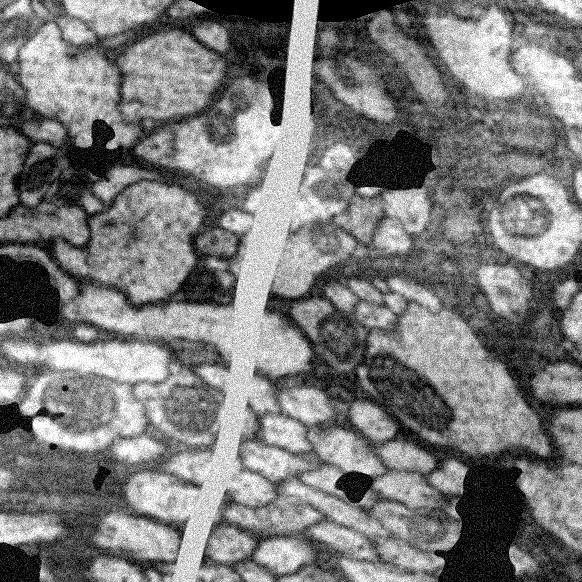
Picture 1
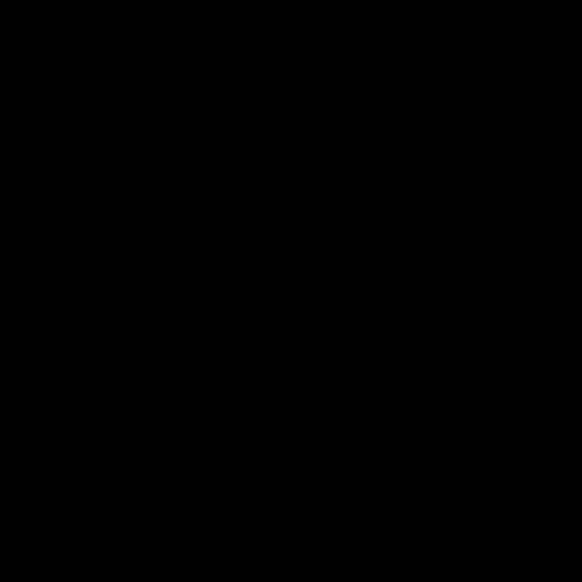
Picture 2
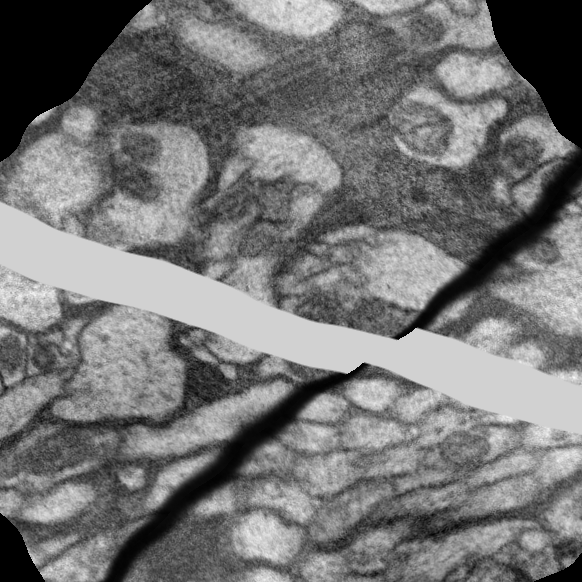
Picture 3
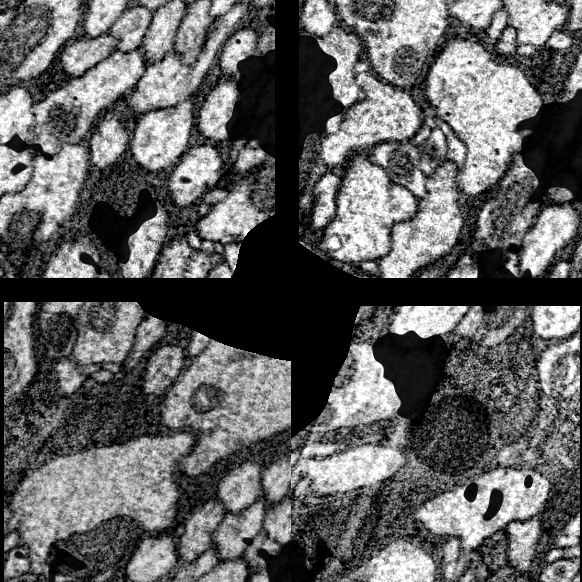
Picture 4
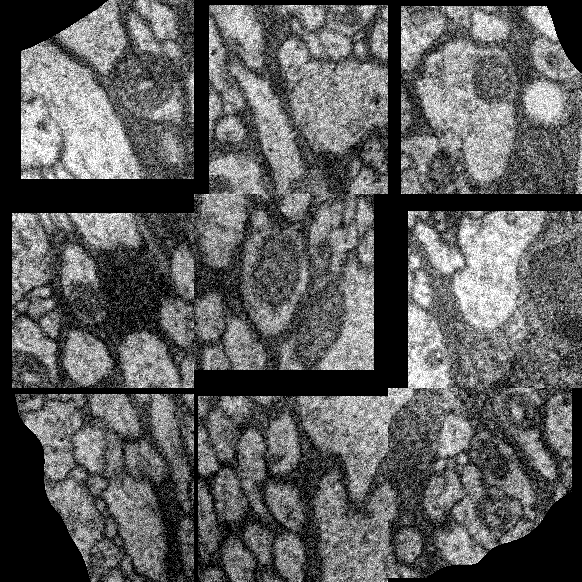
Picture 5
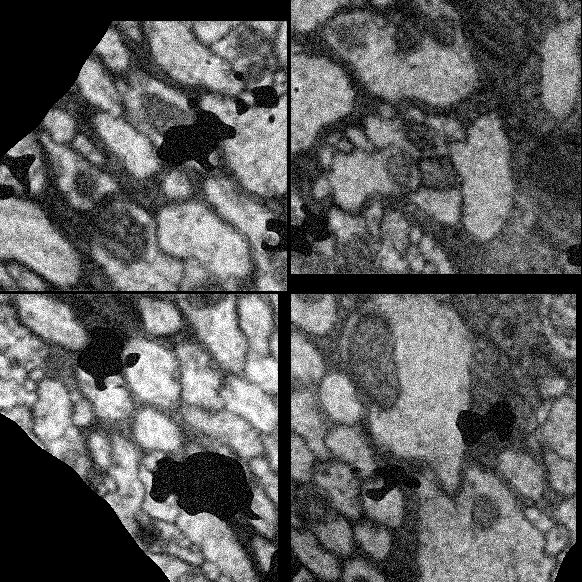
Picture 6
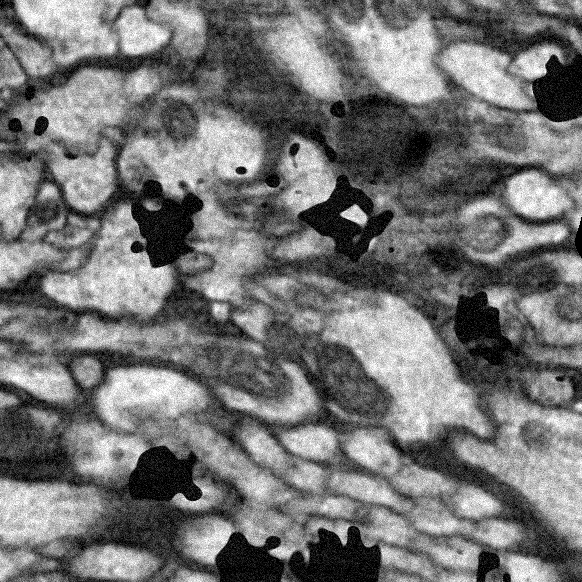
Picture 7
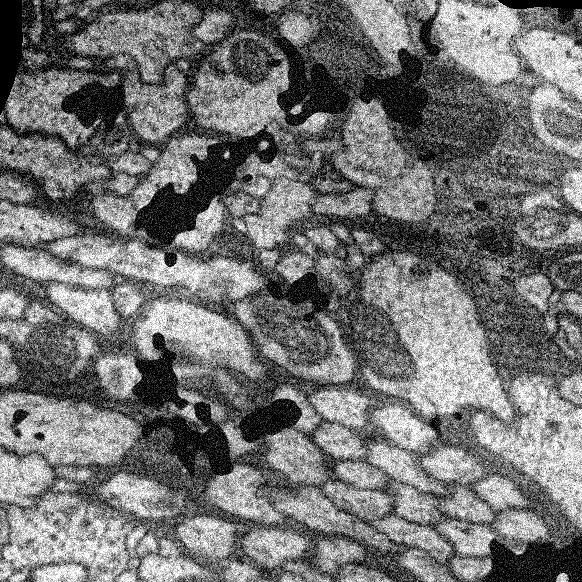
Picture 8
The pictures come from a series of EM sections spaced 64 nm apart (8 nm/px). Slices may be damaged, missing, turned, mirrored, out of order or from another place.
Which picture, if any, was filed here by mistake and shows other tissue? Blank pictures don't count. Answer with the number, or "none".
none

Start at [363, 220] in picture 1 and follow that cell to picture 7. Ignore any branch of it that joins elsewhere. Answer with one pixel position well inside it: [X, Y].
[280, 223]

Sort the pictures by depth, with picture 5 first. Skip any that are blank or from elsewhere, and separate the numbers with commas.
5, 8, 7, 4, 6, 3, 1

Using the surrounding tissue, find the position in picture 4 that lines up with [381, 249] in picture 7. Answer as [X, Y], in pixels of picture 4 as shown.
[552, 477]

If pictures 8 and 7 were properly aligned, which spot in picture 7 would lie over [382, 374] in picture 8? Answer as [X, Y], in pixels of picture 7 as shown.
[351, 407]

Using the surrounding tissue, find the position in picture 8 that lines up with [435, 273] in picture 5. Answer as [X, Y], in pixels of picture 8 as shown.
[354, 219]

